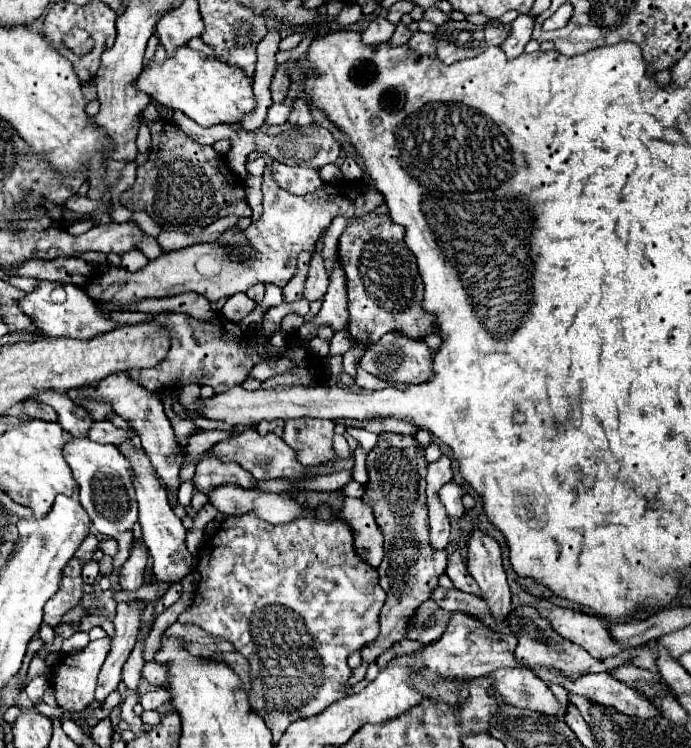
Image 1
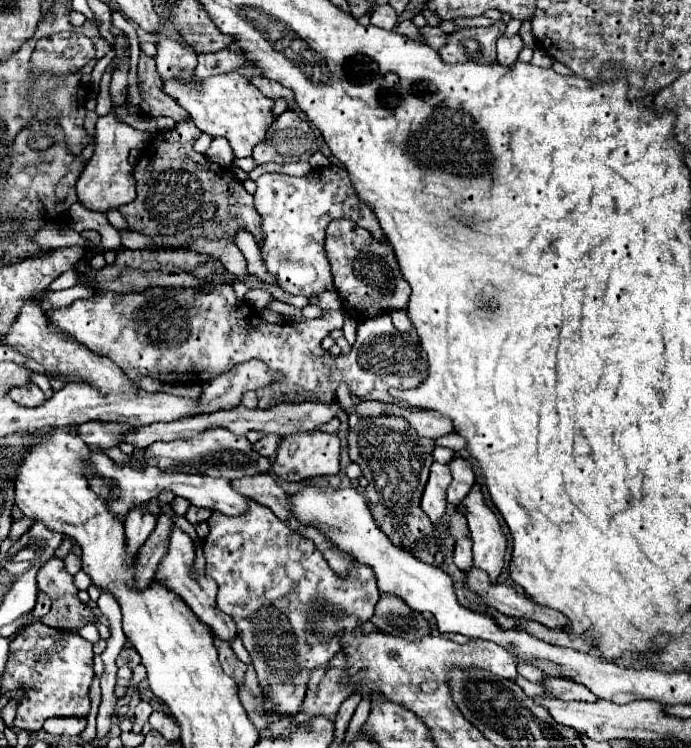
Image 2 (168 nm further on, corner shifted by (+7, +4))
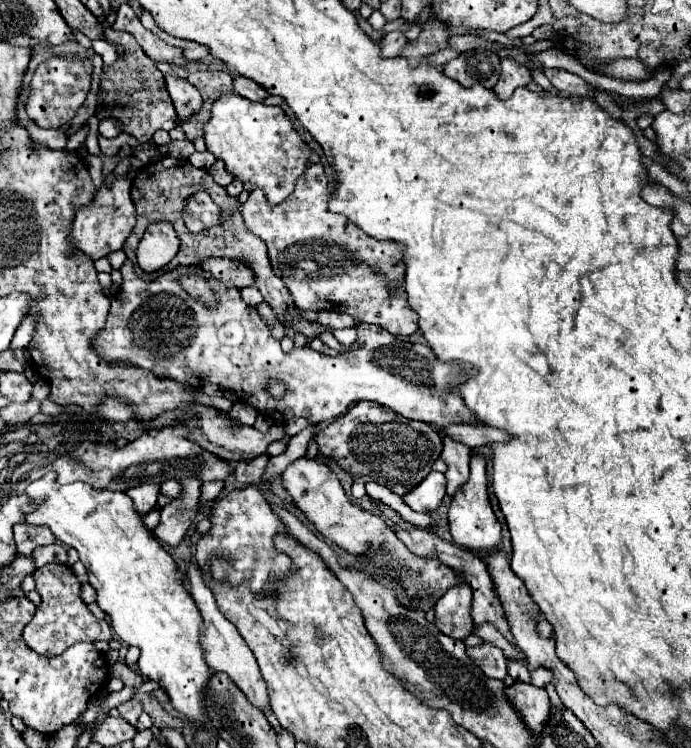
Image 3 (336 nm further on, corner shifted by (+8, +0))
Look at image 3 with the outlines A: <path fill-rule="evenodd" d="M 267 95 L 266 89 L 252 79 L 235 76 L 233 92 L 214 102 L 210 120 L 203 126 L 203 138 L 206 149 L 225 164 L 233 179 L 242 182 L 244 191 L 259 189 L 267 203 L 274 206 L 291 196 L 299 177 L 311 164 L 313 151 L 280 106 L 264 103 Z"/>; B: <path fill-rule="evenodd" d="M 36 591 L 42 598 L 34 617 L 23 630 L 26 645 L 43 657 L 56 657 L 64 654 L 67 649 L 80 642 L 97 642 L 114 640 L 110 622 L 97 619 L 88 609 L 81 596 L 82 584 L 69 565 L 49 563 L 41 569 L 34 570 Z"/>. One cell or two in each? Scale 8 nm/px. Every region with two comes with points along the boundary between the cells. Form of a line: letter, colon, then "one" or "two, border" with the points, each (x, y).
A: two, border (233, 92), (239, 93), (250, 100), (263, 102)
B: one

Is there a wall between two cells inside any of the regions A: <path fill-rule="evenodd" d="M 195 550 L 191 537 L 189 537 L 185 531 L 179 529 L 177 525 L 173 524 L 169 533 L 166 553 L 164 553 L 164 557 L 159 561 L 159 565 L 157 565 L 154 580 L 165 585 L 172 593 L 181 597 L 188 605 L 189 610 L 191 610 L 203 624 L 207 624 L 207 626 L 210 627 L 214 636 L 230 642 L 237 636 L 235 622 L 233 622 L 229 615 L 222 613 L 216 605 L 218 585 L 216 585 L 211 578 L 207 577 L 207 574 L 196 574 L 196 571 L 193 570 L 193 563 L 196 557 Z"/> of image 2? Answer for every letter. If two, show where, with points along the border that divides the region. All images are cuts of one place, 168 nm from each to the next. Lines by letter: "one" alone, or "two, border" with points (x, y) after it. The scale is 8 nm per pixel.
A: one

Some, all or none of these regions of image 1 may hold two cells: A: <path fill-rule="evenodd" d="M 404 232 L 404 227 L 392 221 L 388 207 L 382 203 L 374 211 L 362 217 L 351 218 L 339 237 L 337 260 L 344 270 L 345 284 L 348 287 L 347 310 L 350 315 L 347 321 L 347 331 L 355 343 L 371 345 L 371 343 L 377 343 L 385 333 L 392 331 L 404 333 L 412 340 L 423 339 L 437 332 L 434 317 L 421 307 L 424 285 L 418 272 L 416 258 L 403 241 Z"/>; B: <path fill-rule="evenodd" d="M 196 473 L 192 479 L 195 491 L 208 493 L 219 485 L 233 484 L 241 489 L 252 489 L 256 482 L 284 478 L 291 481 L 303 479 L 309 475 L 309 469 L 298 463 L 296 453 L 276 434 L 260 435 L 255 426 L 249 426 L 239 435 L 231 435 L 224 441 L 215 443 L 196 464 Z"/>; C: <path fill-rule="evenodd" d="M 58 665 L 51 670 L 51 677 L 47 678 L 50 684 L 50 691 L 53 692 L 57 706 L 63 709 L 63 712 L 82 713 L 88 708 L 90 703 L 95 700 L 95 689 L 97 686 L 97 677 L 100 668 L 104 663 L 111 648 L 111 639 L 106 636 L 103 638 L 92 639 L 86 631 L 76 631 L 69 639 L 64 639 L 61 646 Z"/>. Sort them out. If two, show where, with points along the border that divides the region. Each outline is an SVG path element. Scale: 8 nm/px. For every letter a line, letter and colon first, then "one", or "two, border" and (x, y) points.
A: one
B: two, border (209, 452), (223, 461), (233, 461), (240, 464), (256, 481)
C: two, border (92, 639), (80, 650), (60, 655)

